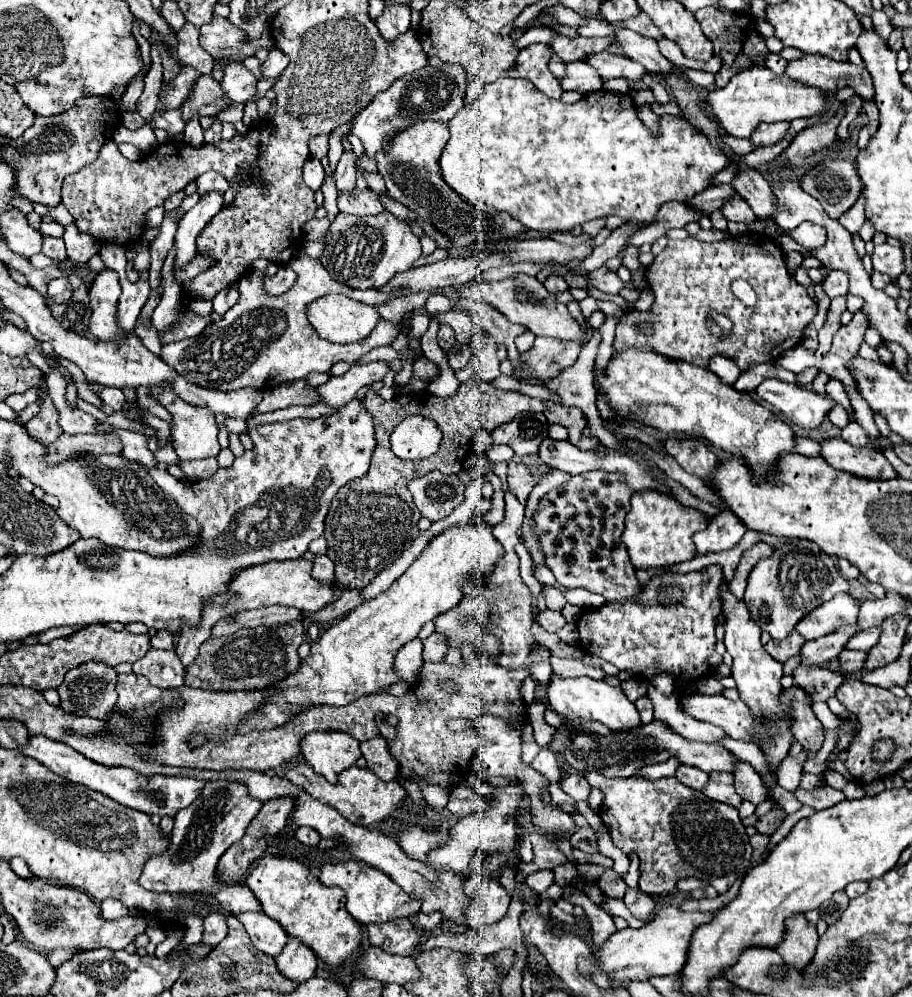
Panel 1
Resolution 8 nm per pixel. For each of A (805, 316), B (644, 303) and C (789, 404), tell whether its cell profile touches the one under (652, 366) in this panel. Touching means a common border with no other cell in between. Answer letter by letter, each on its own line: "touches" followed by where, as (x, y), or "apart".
A: touches (661, 356)
B: apart
C: touches (766, 405)

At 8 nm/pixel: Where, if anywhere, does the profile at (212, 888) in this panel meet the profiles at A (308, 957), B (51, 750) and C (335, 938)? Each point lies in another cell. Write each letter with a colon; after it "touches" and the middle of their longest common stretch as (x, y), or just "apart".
A: apart
B: touches (193, 801)
C: touches (255, 897)

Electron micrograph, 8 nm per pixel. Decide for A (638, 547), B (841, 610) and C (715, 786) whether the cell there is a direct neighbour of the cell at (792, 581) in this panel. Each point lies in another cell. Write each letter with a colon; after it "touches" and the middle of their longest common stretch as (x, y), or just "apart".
A: apart
B: touches (818, 606)
C: apart

